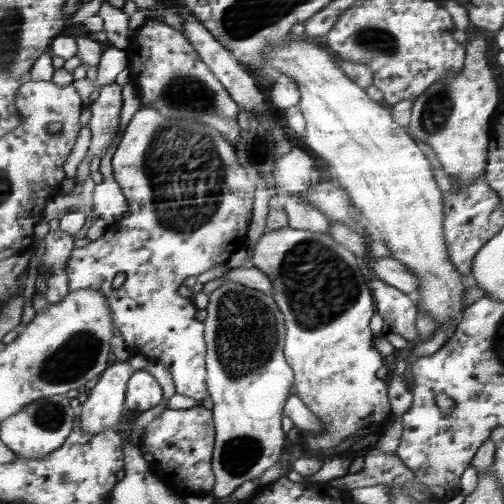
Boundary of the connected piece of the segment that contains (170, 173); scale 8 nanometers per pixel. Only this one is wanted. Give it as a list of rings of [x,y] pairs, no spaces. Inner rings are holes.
[[[141,106],[132,116],[122,134],[121,141],[114,152],[112,158],[112,176],[120,185],[126,199],[128,199],[128,214],[122,220],[109,226],[108,230],[98,239],[91,240],[86,246],[76,248],[70,252],[66,260],[66,271],[68,271],[68,290],[91,288],[103,292],[103,296],[109,300],[110,311],[113,314],[113,322],[116,329],[122,335],[126,346],[132,353],[144,355],[148,360],[160,361],[168,372],[172,374],[175,392],[184,396],[189,396],[195,401],[204,400],[208,397],[208,386],[206,384],[206,344],[205,344],[205,323],[198,320],[198,306],[195,305],[193,298],[182,298],[182,286],[186,286],[186,278],[194,278],[199,274],[206,274],[206,270],[218,265],[227,264],[239,250],[246,249],[251,245],[250,226],[254,226],[254,199],[255,190],[258,190],[254,178],[250,178],[250,170],[238,162],[238,146],[232,146],[226,142],[218,130],[206,126],[200,122],[190,122],[188,119],[164,118],[162,113],[152,107]],[[124,273],[124,283],[119,288],[113,288],[112,282],[116,274]]]

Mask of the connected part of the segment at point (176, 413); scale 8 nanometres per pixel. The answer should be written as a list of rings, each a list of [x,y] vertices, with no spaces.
[[[202,404],[182,409],[168,410],[154,418],[140,439],[139,448],[152,472],[161,478],[170,491],[183,499],[213,491],[213,446],[215,426],[213,411]]]

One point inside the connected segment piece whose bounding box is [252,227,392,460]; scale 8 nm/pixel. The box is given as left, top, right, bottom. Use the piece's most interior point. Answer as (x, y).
(320, 289)

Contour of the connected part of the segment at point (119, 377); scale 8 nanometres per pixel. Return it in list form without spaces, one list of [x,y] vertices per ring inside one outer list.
[[[116,360],[91,388],[86,401],[79,408],[82,429],[98,433],[116,426],[126,414],[125,398],[133,371],[128,361]]]

